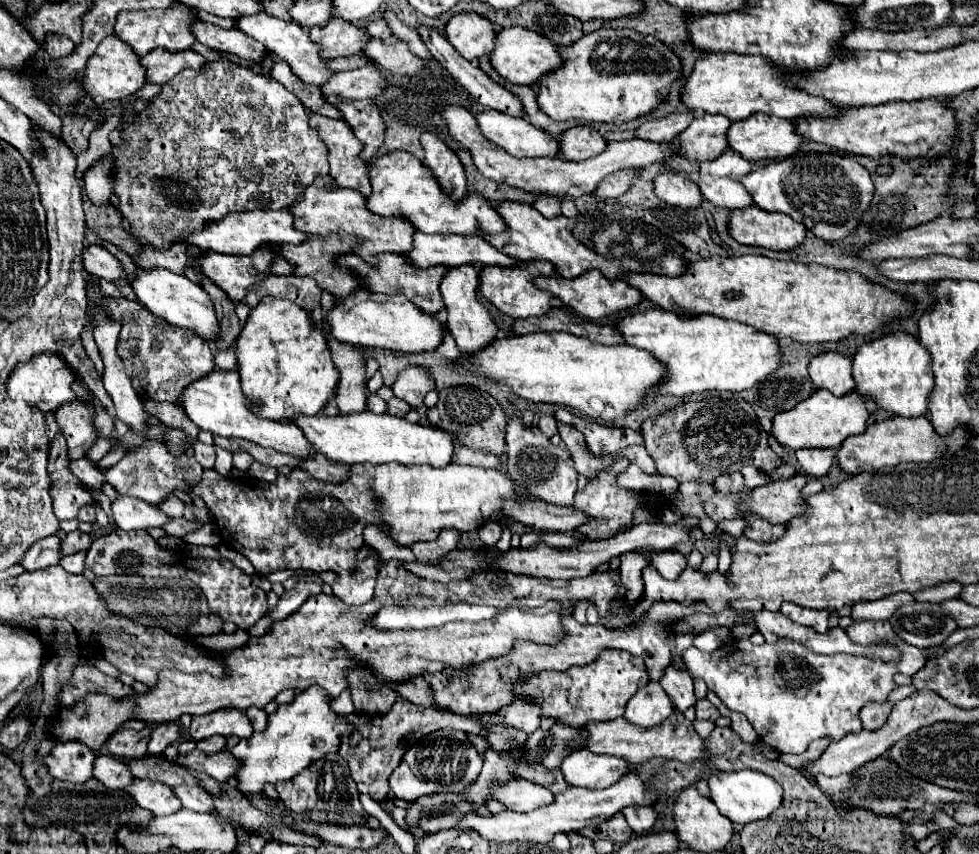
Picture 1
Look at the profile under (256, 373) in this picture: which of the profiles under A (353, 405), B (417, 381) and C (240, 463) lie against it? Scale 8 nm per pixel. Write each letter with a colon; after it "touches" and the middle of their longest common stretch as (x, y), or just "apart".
A: touches (334, 363)
B: apart
C: apart

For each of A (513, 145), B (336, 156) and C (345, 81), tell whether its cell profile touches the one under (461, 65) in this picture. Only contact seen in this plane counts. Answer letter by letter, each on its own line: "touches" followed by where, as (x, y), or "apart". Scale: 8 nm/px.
A: touches (503, 112)
B: apart
C: apart

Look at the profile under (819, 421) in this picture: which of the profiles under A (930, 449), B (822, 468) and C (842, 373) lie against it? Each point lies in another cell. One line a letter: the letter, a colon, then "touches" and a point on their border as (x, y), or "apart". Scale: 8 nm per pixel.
A: touches (854, 434)
B: touches (817, 448)
C: touches (833, 393)

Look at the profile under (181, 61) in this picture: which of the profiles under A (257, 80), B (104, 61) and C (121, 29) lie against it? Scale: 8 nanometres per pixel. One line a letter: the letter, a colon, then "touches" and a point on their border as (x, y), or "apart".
A: touches (182, 70)
B: touches (144, 69)
C: touches (165, 49)

